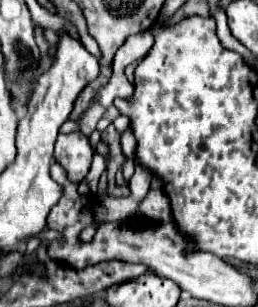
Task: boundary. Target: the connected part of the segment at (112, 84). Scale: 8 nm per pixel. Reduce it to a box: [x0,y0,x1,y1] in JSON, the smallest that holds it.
[100,70,134,108]

